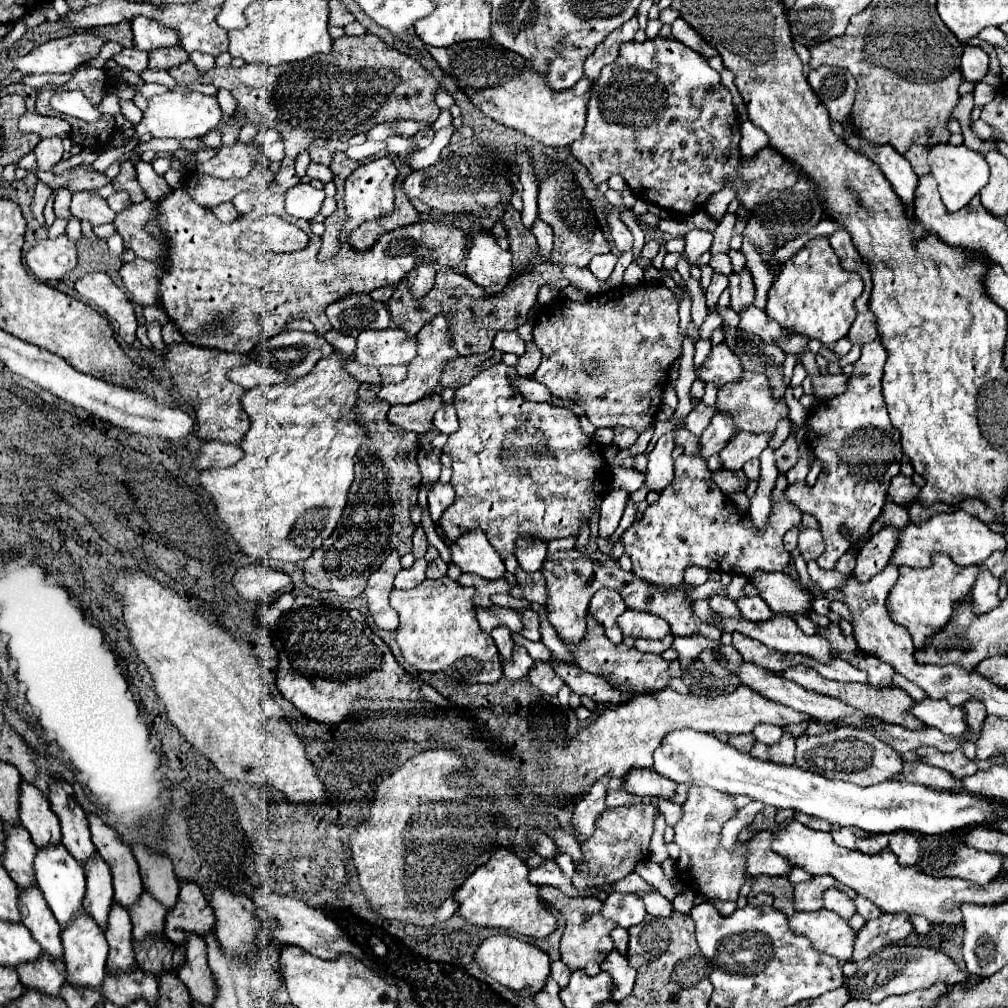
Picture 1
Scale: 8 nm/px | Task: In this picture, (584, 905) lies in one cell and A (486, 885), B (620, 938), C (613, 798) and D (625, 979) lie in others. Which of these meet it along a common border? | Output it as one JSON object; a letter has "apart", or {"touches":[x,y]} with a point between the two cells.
{"A":{"touches":[539,897]},"B":{"touches":[612,937]},"C":"apart","D":{"touches":[605,958]}}

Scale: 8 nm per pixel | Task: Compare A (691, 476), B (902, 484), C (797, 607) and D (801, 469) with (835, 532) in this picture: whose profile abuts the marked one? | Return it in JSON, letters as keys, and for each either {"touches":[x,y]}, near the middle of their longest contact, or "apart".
{"A":{"touches":[792,501]},"B":{"touches":[889,484]},"C":"apart","D":{"touches":[796,485]}}

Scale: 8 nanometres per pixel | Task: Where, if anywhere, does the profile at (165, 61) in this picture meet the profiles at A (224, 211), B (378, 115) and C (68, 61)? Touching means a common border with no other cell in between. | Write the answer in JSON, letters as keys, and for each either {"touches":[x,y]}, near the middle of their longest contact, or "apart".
{"A":"apart","B":{"touches":[178,65]},"C":"apart"}

